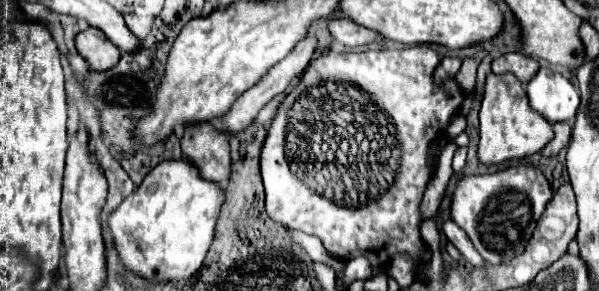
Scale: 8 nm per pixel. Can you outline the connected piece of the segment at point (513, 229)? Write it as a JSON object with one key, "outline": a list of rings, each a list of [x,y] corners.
{"outline":[[[530,165],[508,167],[494,175],[462,175],[452,193],[452,219],[466,231],[484,261],[500,265],[524,251],[524,241],[530,239],[550,197],[550,183]]]}

